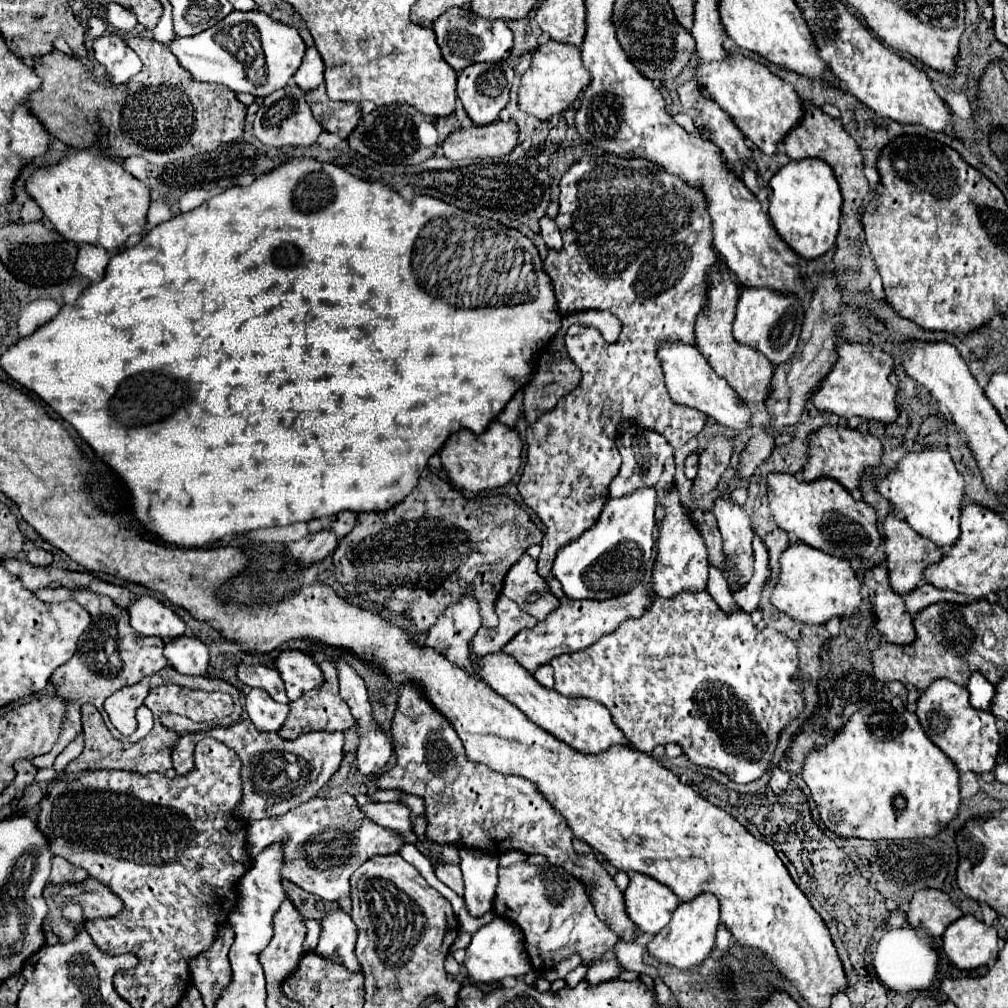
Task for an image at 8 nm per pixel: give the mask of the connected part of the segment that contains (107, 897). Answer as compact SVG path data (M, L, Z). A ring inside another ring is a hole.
M79 884L79 888L75 888L73 894L69 894L69 898L73 902L83 904L87 920L109 918L119 914L123 908L123 902L107 886L101 886L99 890L85 890L85 884Z

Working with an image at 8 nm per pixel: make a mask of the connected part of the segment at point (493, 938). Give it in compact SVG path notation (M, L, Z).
M493 918L489 924L473 934L473 940L467 946L467 958L463 966L467 970L467 978L479 984L493 984L507 976L525 976L533 970L525 950L525 938L521 934L521 928L505 918Z

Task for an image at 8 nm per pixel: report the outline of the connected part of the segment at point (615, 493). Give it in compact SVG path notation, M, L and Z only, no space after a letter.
M635 432L635 434L623 434L619 442L621 442L619 452L623 456L623 464L617 478L613 478L609 484L609 496L621 498L621 496L629 496L637 492L639 488L655 486L663 472L665 460L673 454L673 448L665 442L665 438L661 438L661 434L657 432Z

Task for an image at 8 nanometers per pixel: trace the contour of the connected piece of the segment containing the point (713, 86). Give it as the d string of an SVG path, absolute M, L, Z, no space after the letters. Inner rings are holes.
M729 54L725 60L699 64L695 68L695 76L699 84L709 92L709 96L725 110L737 128L749 138L761 152L773 154L777 150L777 142L799 122L803 114L803 104L791 84L783 82L777 74L773 74L763 62L753 60L741 54Z

